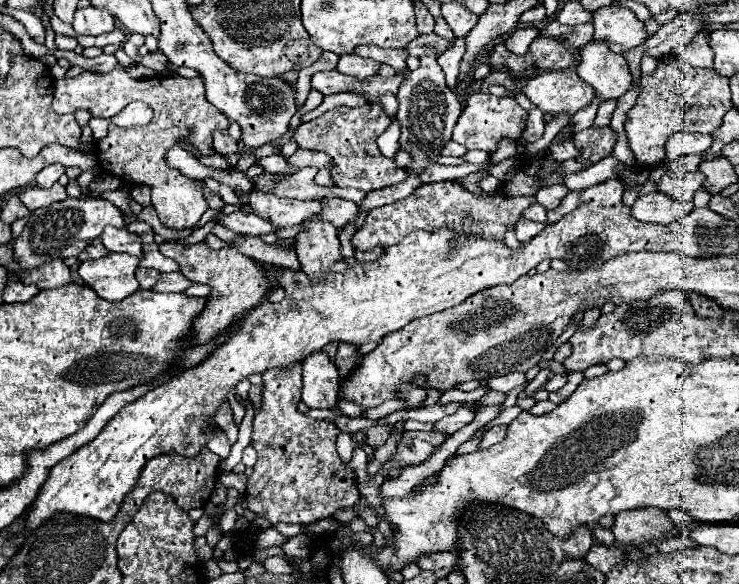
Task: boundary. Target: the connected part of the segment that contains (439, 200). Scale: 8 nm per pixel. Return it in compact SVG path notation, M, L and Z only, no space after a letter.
M425 184L405 200L371 210L363 230L353 234L351 244L355 250L367 252L375 246L397 244L415 230L437 230L441 226L449 226L455 232L477 232L487 234L487 238L503 238L505 230L513 228L521 212L535 202L535 198L507 198L503 192L481 196L473 196L471 192L437 192L437 184Z

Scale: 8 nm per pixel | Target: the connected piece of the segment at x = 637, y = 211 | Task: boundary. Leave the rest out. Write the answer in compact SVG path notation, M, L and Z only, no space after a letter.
M649 192L635 200L633 216L649 224L671 224L693 210L693 202L679 202L663 192Z

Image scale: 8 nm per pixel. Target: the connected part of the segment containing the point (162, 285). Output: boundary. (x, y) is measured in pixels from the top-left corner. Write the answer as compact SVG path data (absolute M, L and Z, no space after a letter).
M181 272L161 274L161 278L153 290L157 290L157 292L185 292L191 284L193 282L187 282L187 278Z

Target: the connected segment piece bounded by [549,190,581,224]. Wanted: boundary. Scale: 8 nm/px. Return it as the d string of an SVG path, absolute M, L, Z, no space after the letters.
M569 190L567 192L567 196L563 198L563 202L555 208L555 210L551 210L549 212L549 224L553 224L553 222L557 222L557 220L561 220L567 212L571 212L573 208L577 208L579 206L579 190Z

